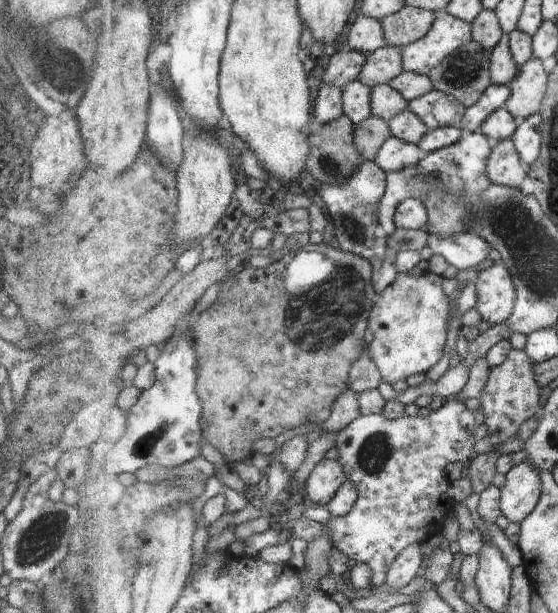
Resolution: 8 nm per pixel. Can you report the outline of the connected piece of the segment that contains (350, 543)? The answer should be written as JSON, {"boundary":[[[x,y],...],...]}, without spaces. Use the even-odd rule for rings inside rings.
{"boundary":[[[457,398],[444,402],[442,408],[433,411],[428,417],[406,415],[393,420],[384,412],[364,415],[336,435],[335,447],[340,450],[338,460],[359,488],[360,498],[347,517],[332,517],[330,533],[335,547],[339,547],[357,563],[371,565],[374,585],[381,587],[383,583],[387,583],[393,564],[407,548],[413,544],[424,544],[445,527],[457,502],[453,496],[453,481],[447,475],[447,467],[453,461],[462,461],[468,467],[478,456],[473,447],[477,443],[475,429],[481,422],[480,412],[471,411],[465,401]]]}

